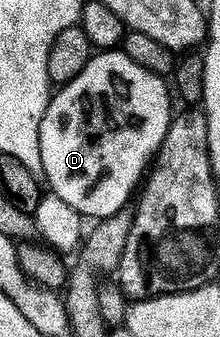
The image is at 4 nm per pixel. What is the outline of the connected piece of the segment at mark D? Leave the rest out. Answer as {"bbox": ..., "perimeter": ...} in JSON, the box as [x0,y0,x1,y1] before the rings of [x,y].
{"bbox":[40,53,174,220],"perimeter":[[[97,53],[73,82],[59,87],[52,95],[40,129],[43,177],[48,178],[47,189],[66,200],[66,204],[85,220],[109,218],[129,205],[132,193],[134,198],[163,148],[174,119],[174,94],[169,83],[167,86],[154,71],[139,66],[130,55],[120,53]]]}

